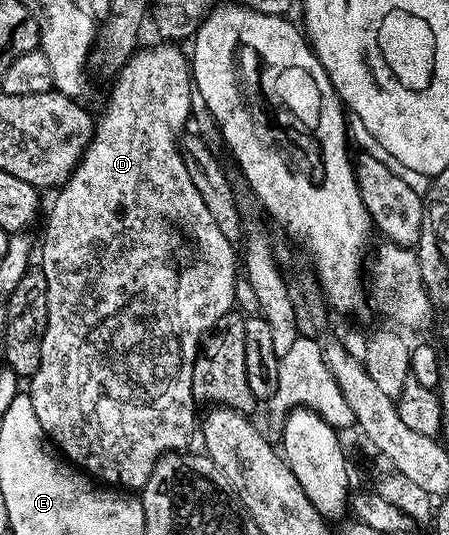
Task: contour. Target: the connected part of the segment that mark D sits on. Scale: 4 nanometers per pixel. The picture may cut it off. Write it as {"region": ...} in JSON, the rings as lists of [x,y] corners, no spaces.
{"region":[[[158,43],[162,45],[154,45],[151,49],[139,48],[133,57],[127,59],[125,65],[117,70],[118,79],[114,83],[114,90],[111,91],[110,97],[114,101],[110,101],[106,105],[106,110],[102,113],[102,118],[97,118],[94,126],[94,138],[88,143],[88,147],[84,151],[84,155],[78,160],[78,166],[72,171],[72,175],[67,179],[66,184],[57,190],[58,198],[54,201],[54,206],[50,209],[50,218],[46,221],[46,234],[42,237],[42,261],[40,268],[44,271],[44,275],[48,279],[48,327],[44,331],[44,343],[40,347],[40,367],[34,372],[33,377],[28,381],[28,392],[32,399],[32,407],[36,407],[36,419],[40,419],[40,427],[46,433],[47,438],[55,446],[59,445],[65,456],[79,470],[85,471],[91,478],[97,479],[99,482],[105,483],[110,487],[117,487],[123,491],[140,491],[146,485],[148,475],[152,475],[154,465],[161,457],[167,453],[177,453],[185,450],[186,445],[190,441],[190,436],[195,436],[196,433],[196,417],[194,421],[194,408],[196,402],[192,395],[192,367],[196,363],[200,350],[204,345],[204,338],[210,329],[225,313],[231,312],[235,308],[234,292],[236,291],[236,283],[240,279],[240,257],[234,249],[235,242],[224,239],[223,233],[220,231],[220,226],[212,220],[212,214],[208,211],[208,207],[204,203],[204,198],[200,196],[200,191],[196,191],[196,186],[192,184],[192,178],[188,176],[188,170],[184,168],[184,159],[182,158],[182,146],[180,138],[187,128],[187,121],[190,115],[190,101],[196,97],[195,90],[192,88],[192,74],[190,72],[190,62],[187,54],[182,54],[177,44],[174,43]]]}

